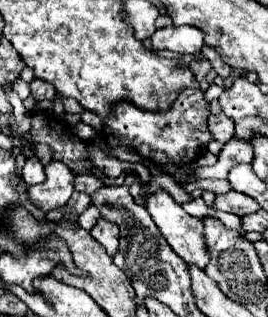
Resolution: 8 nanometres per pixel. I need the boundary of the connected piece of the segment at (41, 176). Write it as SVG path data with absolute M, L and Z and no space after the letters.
M38 157L26 159L26 165L22 167L22 179L26 181L26 185L36 185L36 183L42 183L46 179L44 165L38 161Z

